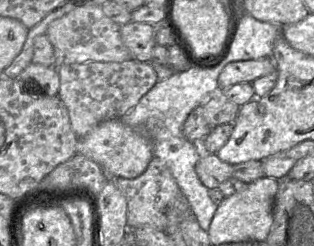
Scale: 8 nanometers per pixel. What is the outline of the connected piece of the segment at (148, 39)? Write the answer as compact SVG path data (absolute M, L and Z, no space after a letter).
M131 21L120 26L120 35L131 59L141 62L152 61L152 51L156 45L155 25Z

